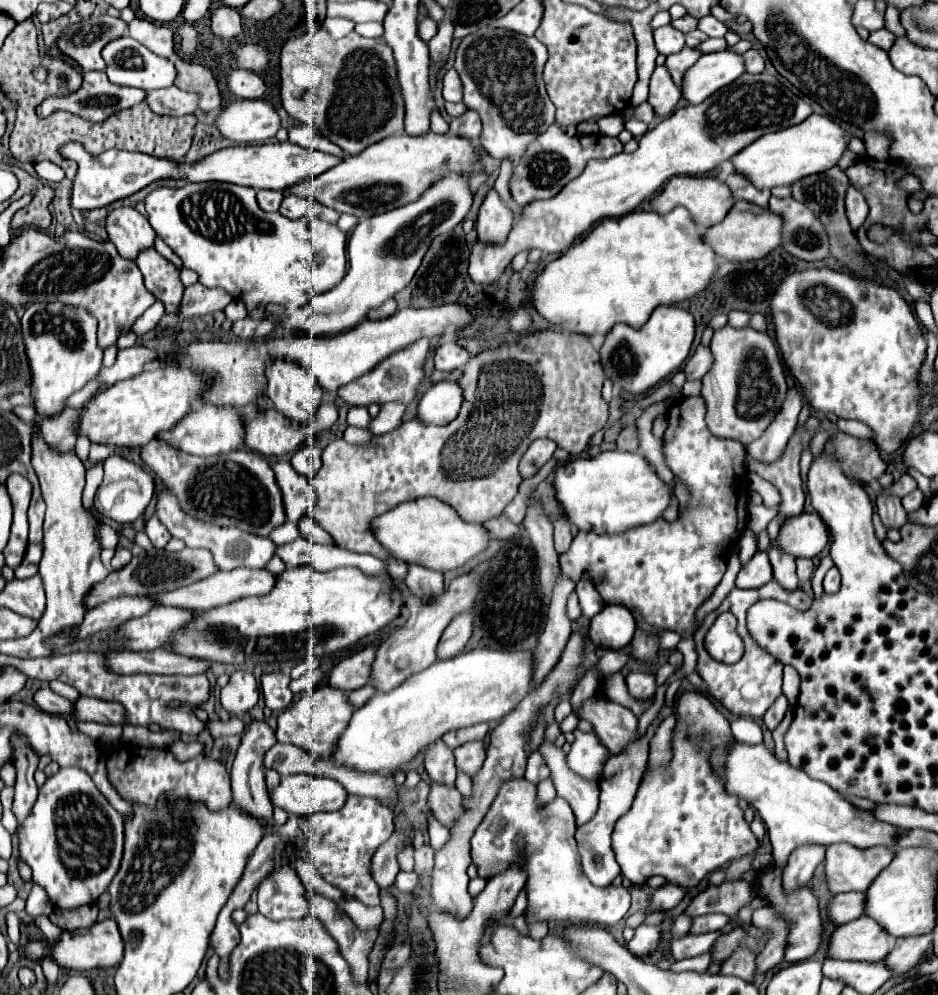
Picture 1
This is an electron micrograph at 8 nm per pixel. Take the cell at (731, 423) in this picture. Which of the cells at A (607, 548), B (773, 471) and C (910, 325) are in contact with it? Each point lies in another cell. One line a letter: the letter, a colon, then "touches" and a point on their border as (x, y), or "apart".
A: touches (710, 430)
B: apart
C: touches (777, 345)

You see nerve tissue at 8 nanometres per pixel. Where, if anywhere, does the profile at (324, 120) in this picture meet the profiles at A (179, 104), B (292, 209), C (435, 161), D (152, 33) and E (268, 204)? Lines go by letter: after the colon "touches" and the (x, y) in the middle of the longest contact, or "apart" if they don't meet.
A: apart
B: apart
C: touches (373, 143)
D: apart
E: apart

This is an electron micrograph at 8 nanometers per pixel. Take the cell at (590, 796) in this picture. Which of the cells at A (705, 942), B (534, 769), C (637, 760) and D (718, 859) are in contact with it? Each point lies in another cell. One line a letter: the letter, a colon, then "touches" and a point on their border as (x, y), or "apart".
A: apart
B: touches (544, 763)
C: touches (597, 806)
D: apart

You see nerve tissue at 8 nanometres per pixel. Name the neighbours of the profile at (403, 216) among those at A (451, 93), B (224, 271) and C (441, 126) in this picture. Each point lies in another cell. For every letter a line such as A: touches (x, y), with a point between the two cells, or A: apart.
A: apart
B: touches (304, 304)
C: apart

